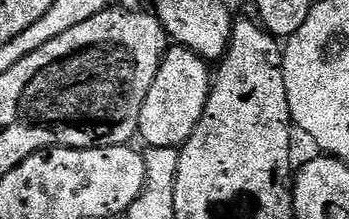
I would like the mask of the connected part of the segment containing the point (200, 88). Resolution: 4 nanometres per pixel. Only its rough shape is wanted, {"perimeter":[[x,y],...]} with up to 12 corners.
{"perimeter":[[170,46],[137,129],[180,148],[203,117],[210,64]]}

